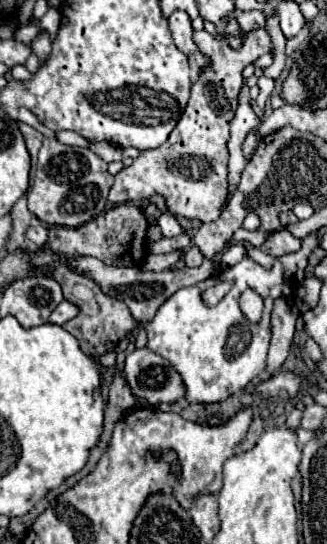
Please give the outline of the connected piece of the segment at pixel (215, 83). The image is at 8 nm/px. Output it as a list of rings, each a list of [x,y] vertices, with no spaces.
[[[254,29],[250,33],[246,33],[244,37],[244,45],[240,47],[240,51],[232,51],[226,45],[216,45],[216,39],[212,39],[210,33],[202,31],[194,31],[194,43],[200,49],[200,53],[210,59],[210,65],[206,65],[200,75],[198,81],[192,83],[192,95],[190,101],[184,109],[184,115],[180,117],[180,123],[174,127],[174,131],[170,133],[168,141],[162,147],[156,149],[148,149],[142,151],[132,165],[124,167],[118,175],[116,181],[110,189],[108,195],[108,203],[110,205],[118,205],[118,203],[126,203],[126,201],[142,201],[148,199],[152,195],[162,195],[166,199],[166,207],[168,213],[174,217],[186,217],[186,219],[198,219],[202,223],[214,221],[220,217],[224,201],[226,201],[226,193],[228,193],[228,149],[226,143],[230,139],[230,121],[234,119],[236,113],[236,105],[238,105],[238,91],[244,83],[242,79],[242,69],[246,65],[250,65],[252,61],[256,61],[260,55],[268,53],[272,49],[272,41],[270,35],[266,33],[266,29]]]

